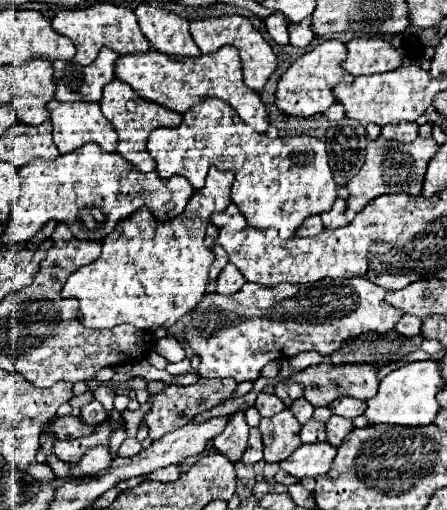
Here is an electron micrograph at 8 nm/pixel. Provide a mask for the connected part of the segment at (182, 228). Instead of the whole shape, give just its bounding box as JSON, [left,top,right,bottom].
[61,167,233,331]

